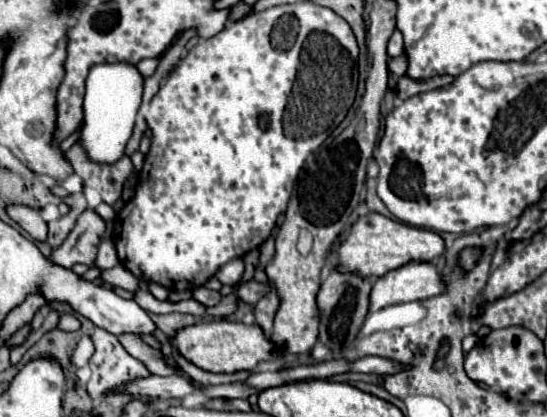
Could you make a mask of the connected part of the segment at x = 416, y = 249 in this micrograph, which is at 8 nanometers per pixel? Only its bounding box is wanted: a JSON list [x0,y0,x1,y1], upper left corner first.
[336,213,444,279]

